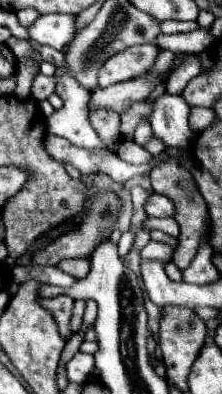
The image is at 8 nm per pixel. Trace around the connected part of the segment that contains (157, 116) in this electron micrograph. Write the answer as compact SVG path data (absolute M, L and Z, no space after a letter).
M165 93L155 101L149 123L153 127L153 135L159 141L163 141L165 147L185 151L195 139L195 133L191 131L187 117L189 117L189 105L183 101L183 97Z

